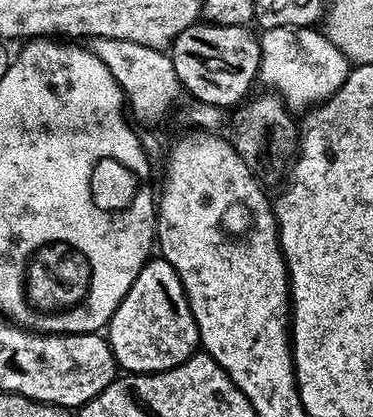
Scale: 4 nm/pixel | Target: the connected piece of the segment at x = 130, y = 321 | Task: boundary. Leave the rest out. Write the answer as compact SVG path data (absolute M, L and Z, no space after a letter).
M153 257L142 268L142 272L138 272L134 284L130 284L130 292L126 292L122 304L118 304L114 316L107 324L106 337L108 347L116 357L117 367L129 374L157 374L182 364L192 354L197 353L200 346L200 333L190 312L190 304L182 288L182 280L166 259Z

